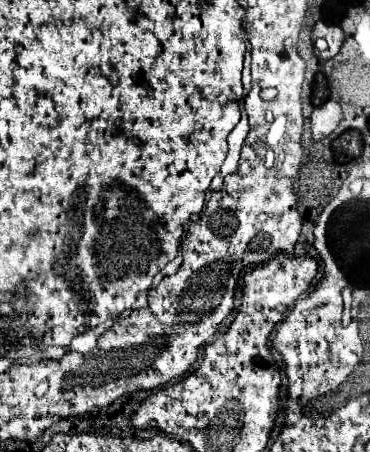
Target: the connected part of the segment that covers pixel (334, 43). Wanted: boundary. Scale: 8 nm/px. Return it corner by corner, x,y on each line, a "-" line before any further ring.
317,22
313,32
311,32
311,38
325,38
327,40
329,48
325,52
315,52
315,56
319,60
329,60
329,58
333,58
339,52
339,48
341,48
341,44
345,40
345,34
343,34
343,30
337,24

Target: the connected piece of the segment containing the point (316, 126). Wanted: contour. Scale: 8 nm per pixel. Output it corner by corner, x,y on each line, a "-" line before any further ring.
333,100
315,108
311,114
311,136
313,136
313,140
323,140
325,136
329,136
337,128
339,120
341,120
341,106

